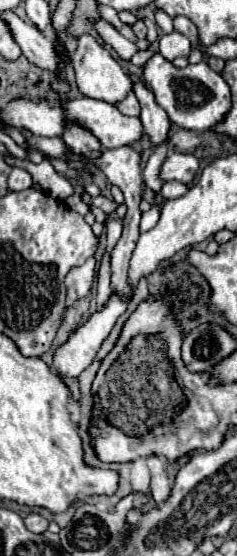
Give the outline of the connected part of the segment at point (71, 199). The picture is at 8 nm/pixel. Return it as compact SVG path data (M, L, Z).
M76 193L66 198L64 202L66 203L69 209L76 211L82 216L85 216L90 211L90 207L85 204L81 200L80 196Z

